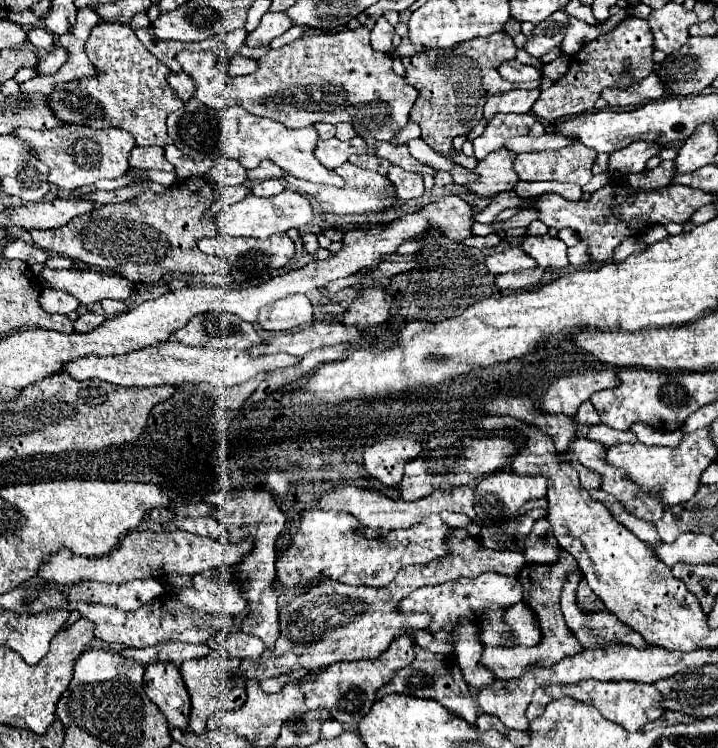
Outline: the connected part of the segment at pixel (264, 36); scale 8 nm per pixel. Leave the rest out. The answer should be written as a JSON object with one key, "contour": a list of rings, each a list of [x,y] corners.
{"contour":[[[267,12],[261,18],[261,24],[255,32],[251,32],[245,40],[247,46],[259,48],[259,46],[269,46],[269,42],[277,36],[281,36],[283,32],[287,32],[291,28],[291,20],[287,18],[285,12]]]}

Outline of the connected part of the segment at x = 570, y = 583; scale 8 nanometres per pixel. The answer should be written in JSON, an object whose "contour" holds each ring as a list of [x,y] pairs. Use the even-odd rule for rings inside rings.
{"contour":[[[575,570],[575,574],[567,574],[567,582],[563,584],[561,590],[561,612],[569,630],[575,634],[583,647],[615,644],[615,642],[637,646],[639,649],[647,646],[647,642],[639,634],[627,630],[627,626],[619,622],[615,614],[611,614],[607,608],[597,610],[593,614],[583,614],[579,602],[575,602],[579,578],[583,578],[581,570]]]}

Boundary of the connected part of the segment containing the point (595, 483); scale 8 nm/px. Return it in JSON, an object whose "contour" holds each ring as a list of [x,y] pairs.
{"contour":[[[579,462],[573,464],[573,466],[577,468],[579,478],[581,478],[581,486],[583,486],[585,490],[593,490],[593,488],[599,488],[599,486],[601,486],[601,480],[599,480],[599,476],[597,476],[593,470],[587,470],[587,468],[581,466]]]}

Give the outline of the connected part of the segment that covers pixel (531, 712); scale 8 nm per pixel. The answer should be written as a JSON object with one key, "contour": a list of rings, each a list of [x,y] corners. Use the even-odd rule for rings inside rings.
{"contour":[[[585,680],[583,684],[567,684],[567,686],[543,686],[539,690],[535,690],[533,700],[527,708],[527,718],[533,720],[537,716],[543,714],[545,706],[549,702],[553,702],[555,698],[563,698],[563,696],[571,696],[581,700],[583,704],[595,706],[607,720],[621,724],[625,730],[637,732],[641,730],[647,722],[653,722],[657,718],[663,716],[665,706],[663,706],[663,694],[659,694],[659,690],[653,684],[639,684],[639,682],[623,682],[623,684],[615,684],[615,682],[599,682],[599,680]]]}

